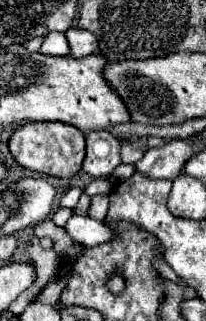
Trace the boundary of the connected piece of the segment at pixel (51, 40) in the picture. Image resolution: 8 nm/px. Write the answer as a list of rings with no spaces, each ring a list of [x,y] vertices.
[[[49,33],[39,49],[43,55],[69,55],[69,43],[63,33]]]

